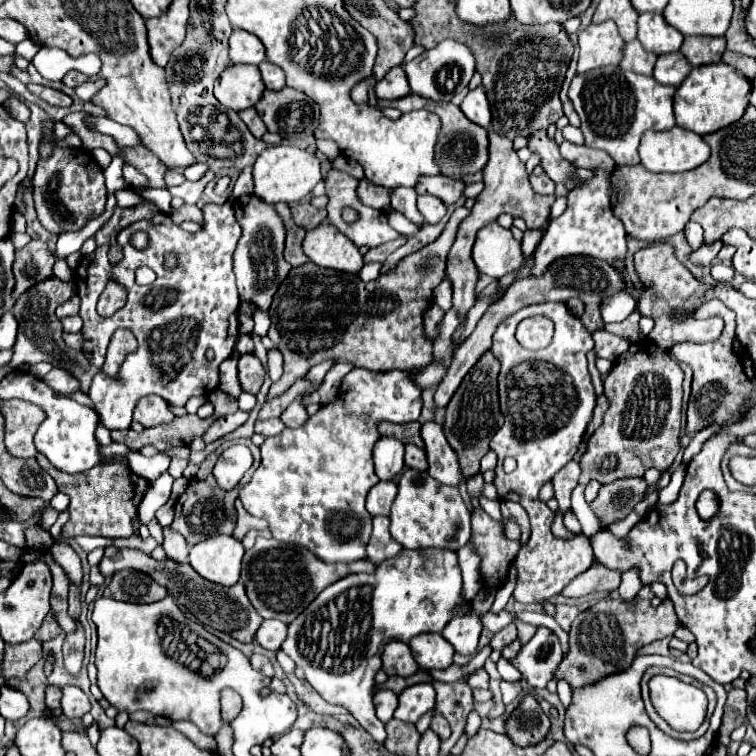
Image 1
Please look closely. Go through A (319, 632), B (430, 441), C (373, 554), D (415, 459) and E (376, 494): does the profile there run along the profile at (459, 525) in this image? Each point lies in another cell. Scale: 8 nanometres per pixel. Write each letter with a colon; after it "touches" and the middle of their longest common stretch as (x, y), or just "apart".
A: touches (430, 547)
B: touches (439, 480)
C: touches (391, 535)
D: touches (417, 470)
E: touches (393, 499)

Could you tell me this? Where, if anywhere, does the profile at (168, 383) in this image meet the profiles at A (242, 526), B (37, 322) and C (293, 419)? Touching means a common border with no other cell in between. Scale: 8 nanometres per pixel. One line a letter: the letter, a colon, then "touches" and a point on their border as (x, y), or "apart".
A: apart
B: touches (89, 361)
C: apart

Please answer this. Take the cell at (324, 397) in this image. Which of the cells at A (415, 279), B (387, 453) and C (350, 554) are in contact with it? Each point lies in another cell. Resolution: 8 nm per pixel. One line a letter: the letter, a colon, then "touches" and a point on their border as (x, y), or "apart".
A: touches (345, 362)
B: apart
C: touches (339, 389)

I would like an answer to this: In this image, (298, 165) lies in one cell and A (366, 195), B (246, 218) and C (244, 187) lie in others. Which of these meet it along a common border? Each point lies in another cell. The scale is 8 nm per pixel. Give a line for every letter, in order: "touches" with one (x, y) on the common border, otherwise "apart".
A: apart
B: touches (262, 199)
C: touches (252, 179)

